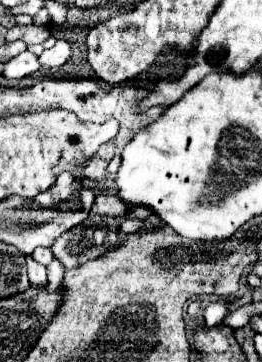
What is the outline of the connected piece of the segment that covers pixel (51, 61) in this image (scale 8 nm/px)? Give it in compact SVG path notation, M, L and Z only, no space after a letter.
M57 40L57 44L49 50L45 50L41 56L39 56L39 62L43 64L43 68L59 68L63 66L71 56L71 46L69 42L65 40Z

